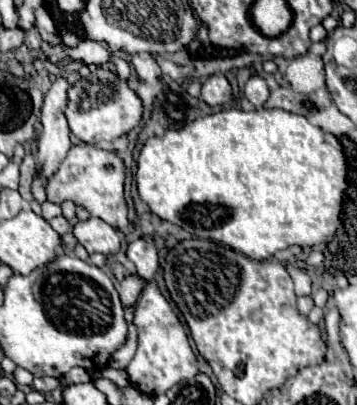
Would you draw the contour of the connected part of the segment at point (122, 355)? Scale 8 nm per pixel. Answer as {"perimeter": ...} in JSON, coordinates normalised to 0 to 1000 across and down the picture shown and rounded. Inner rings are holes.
{"perimeter":[[[375,798],[359,805],[359,840],[353,849],[331,862],[305,891],[305,906],[347,914],[370,889],[387,854],[387,815]]]}

